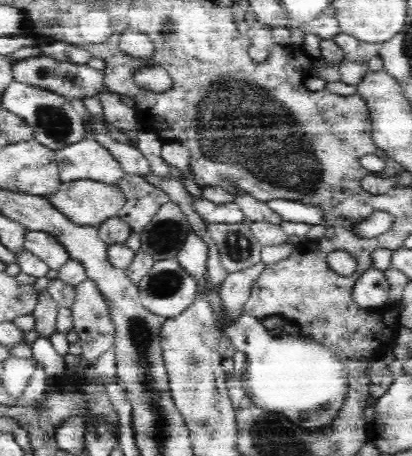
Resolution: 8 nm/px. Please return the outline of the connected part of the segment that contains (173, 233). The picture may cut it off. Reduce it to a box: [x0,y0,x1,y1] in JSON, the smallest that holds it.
[141,202,191,260]

